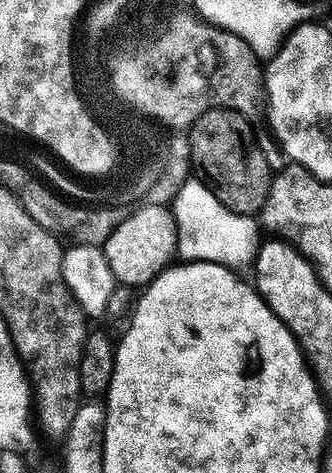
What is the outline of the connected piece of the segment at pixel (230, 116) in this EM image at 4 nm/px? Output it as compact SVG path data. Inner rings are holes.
M225 108L210 111L201 123L188 130L193 171L216 194L216 198L228 206L228 210L245 216L261 213L272 179L272 165L266 161L256 136L254 140L254 128L250 124L253 123L247 117Z

